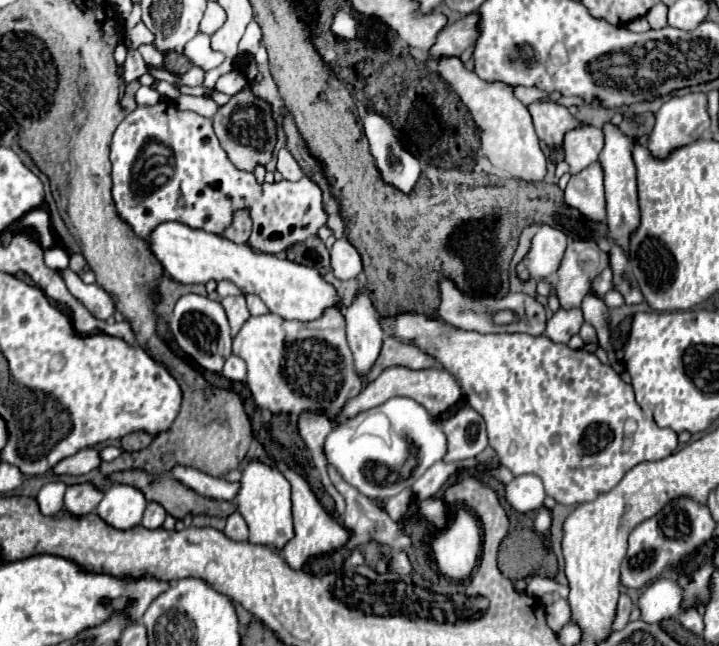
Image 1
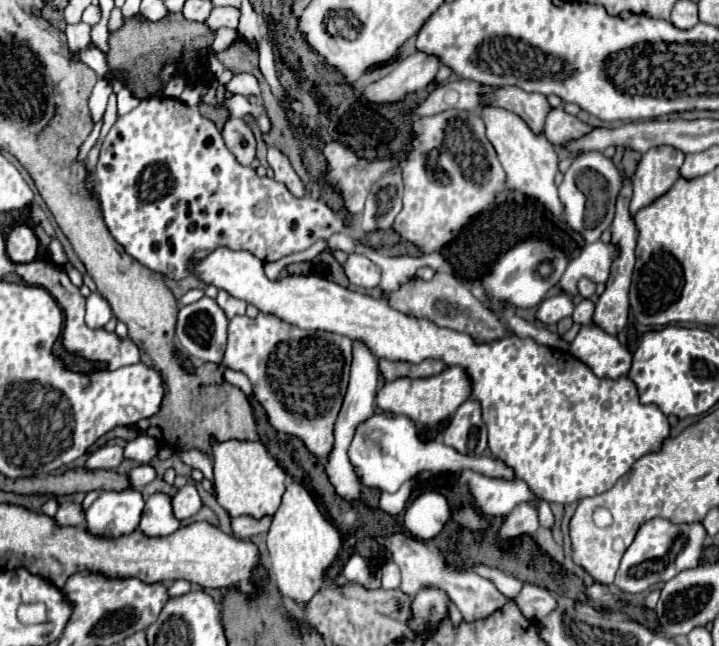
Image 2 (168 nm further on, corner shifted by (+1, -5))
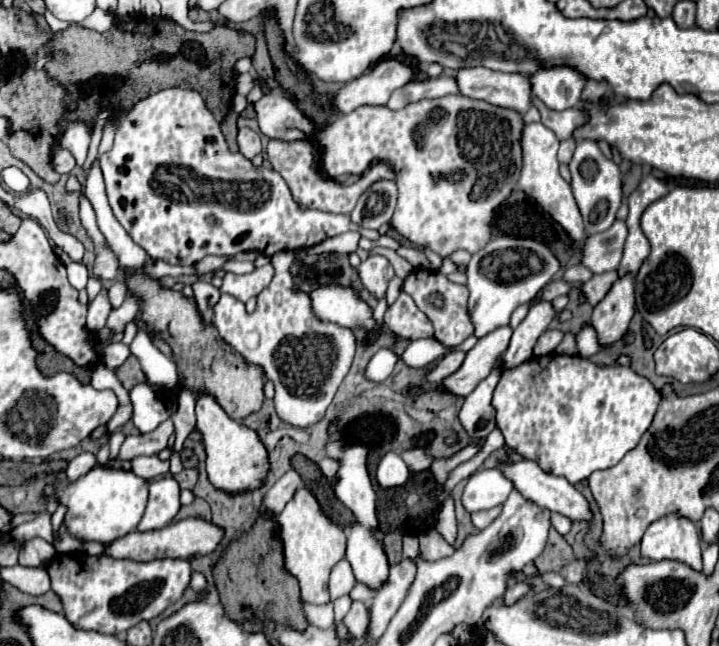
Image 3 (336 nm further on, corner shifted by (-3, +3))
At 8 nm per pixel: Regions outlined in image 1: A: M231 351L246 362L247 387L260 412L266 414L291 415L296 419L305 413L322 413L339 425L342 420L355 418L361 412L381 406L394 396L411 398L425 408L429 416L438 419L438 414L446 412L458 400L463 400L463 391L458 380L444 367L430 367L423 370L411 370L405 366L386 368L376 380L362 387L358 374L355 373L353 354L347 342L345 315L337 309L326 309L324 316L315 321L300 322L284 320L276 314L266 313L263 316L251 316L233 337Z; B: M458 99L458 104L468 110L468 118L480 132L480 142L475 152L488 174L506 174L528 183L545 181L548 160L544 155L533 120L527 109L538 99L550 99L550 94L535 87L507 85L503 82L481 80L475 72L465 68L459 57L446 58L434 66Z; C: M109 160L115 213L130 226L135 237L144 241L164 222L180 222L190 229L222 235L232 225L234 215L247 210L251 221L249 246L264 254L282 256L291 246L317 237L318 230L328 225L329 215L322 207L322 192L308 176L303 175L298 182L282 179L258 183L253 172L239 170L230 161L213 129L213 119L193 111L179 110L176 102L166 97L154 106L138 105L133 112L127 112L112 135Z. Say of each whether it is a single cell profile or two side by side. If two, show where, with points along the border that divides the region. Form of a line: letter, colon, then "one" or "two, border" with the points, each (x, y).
A: two, border (363, 387), (343, 406), (339, 417), (341, 420)
B: two, border (511, 85), (510, 90), (512, 93), (526, 107)
C: one

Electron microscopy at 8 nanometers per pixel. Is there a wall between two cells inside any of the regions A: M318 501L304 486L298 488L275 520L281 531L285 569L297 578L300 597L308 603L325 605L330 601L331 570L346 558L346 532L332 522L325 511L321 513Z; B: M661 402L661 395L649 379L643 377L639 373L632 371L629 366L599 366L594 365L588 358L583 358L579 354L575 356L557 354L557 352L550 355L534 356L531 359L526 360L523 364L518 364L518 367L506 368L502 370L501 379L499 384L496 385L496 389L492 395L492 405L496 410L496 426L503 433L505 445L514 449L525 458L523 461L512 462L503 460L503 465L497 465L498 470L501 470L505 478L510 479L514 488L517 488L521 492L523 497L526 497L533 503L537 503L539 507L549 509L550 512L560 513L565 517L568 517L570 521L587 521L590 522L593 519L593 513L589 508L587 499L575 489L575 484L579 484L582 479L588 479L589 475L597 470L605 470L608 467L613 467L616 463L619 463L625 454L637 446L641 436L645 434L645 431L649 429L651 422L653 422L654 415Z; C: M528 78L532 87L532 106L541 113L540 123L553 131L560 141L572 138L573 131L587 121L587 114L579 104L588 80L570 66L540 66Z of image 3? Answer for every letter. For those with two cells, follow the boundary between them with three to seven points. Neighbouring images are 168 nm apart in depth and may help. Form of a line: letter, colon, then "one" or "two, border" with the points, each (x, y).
A: one
B: two, border (525, 459), (532, 460), (543, 470), (564, 476), (574, 485)
C: two, border (532, 96), (536, 96), (546, 106), (554, 110), (563, 110), (578, 105)

